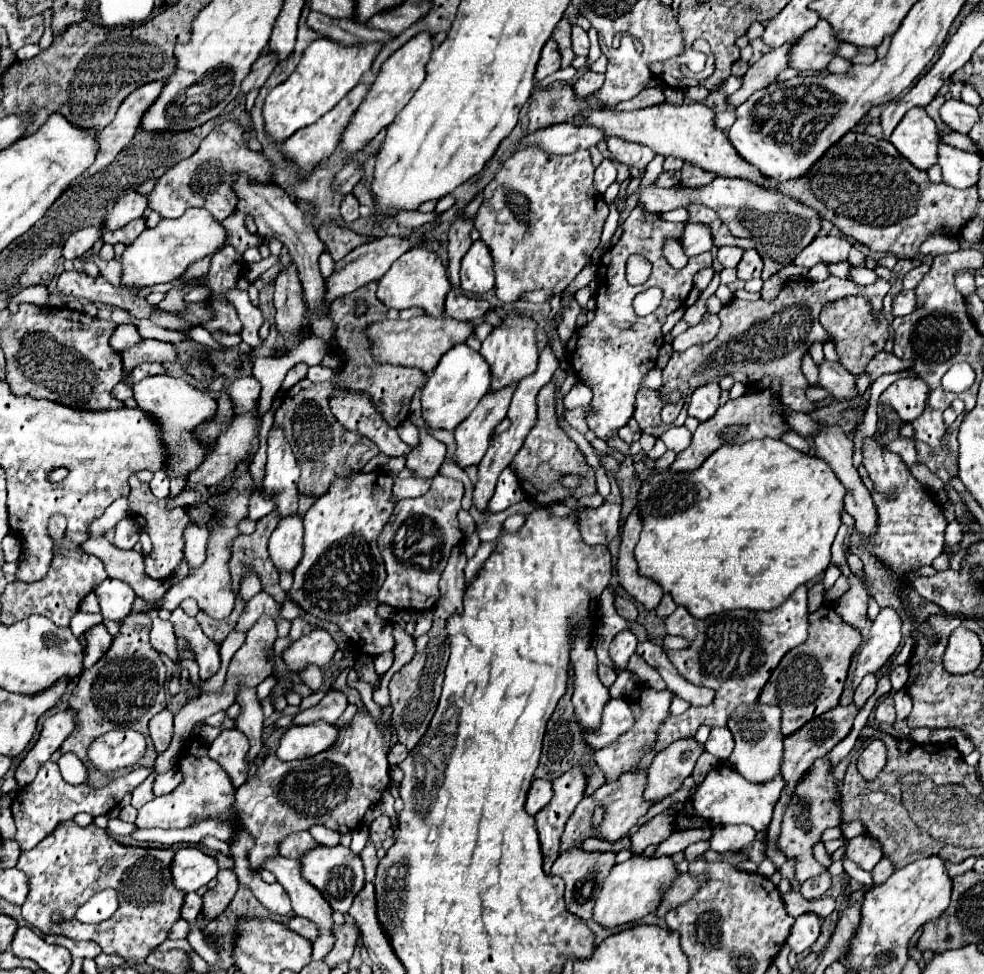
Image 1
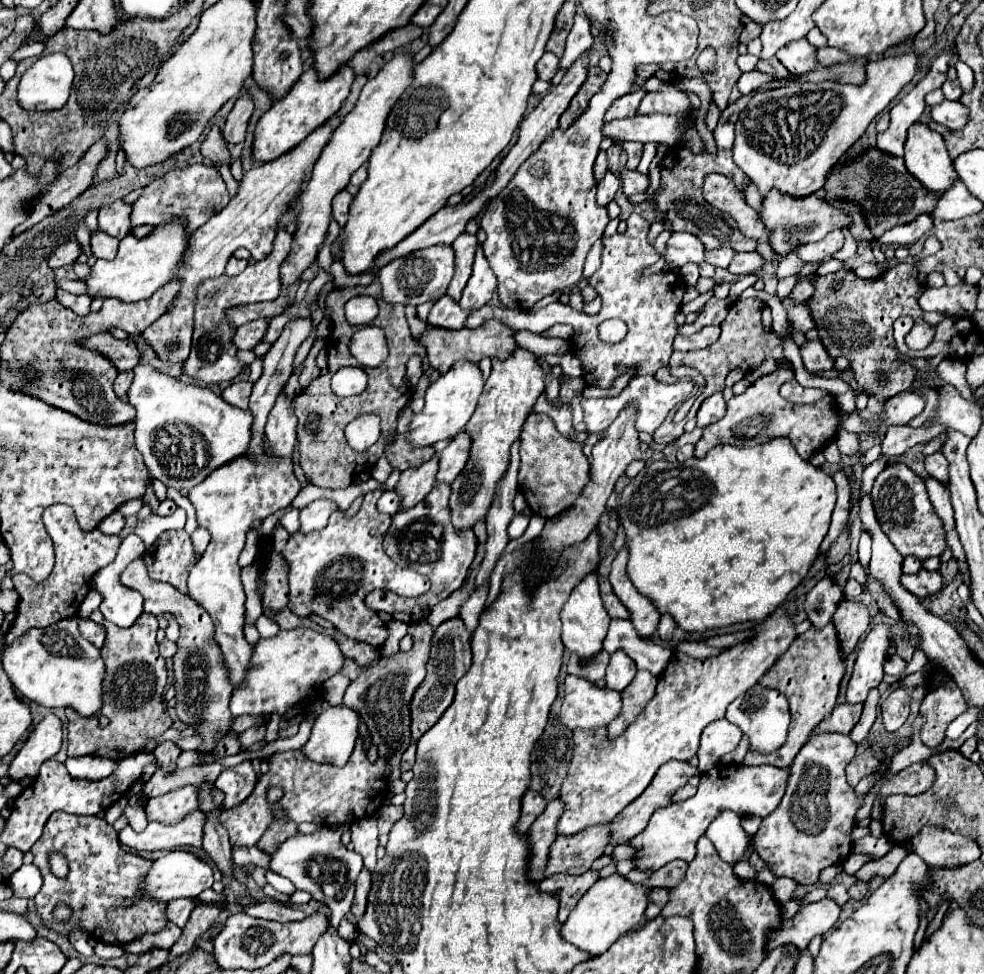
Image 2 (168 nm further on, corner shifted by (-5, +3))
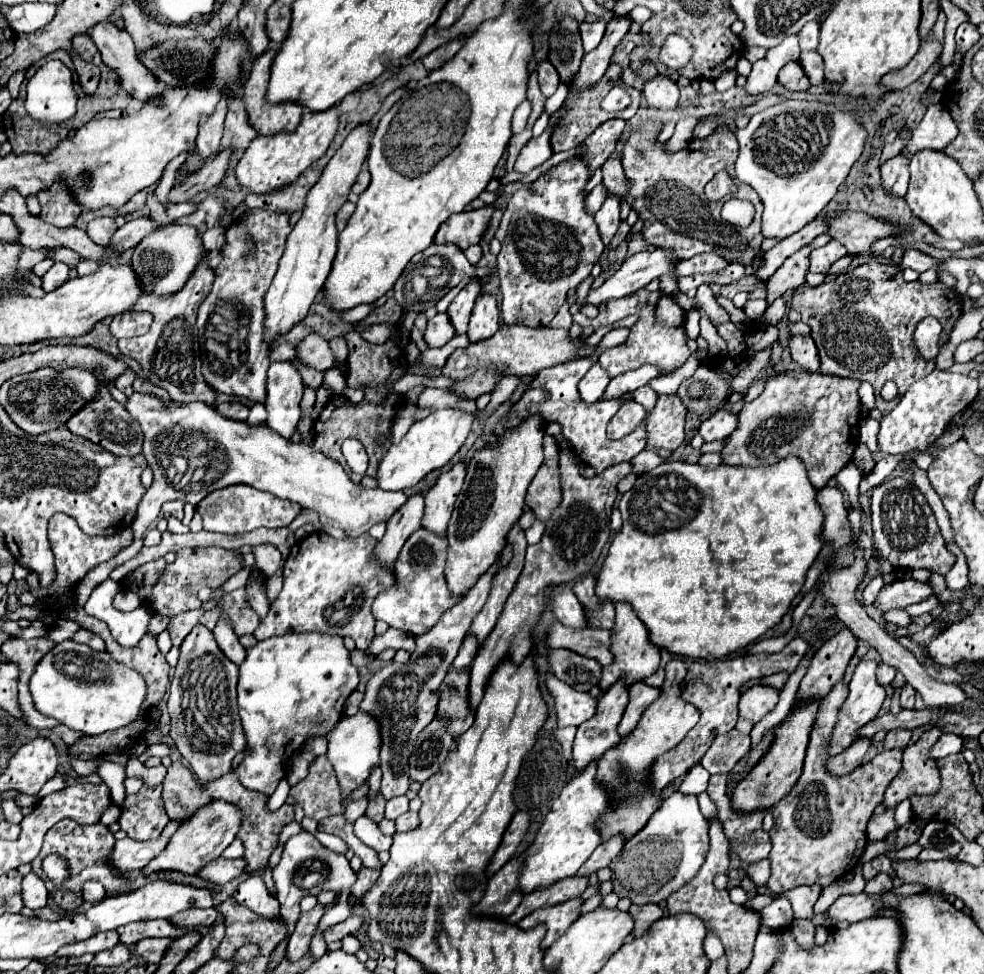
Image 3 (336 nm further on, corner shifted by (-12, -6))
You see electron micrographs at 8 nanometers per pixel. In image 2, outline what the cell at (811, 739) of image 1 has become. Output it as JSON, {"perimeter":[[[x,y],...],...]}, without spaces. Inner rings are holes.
{"perimeter":[[[843,703],[843,705],[837,705],[835,709],[833,709],[833,713],[829,715],[829,717],[825,717],[815,729],[813,729],[813,733],[835,733],[835,731],[839,731],[839,733],[845,733],[845,735],[849,735],[849,731],[857,725],[857,721],[859,721],[859,717],[861,717],[861,709],[863,709],[863,705],[861,703],[855,703],[855,705],[851,705],[851,703]]]}

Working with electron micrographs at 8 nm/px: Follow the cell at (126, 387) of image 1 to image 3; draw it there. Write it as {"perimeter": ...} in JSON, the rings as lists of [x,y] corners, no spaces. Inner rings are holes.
{"perimeter":[[[126,370],[126,372],[122,372],[118,378],[116,378],[116,388],[120,390],[120,392],[124,392],[126,396],[130,396],[134,390],[132,390],[132,382],[134,382],[134,378],[136,378],[136,374],[134,374],[134,370]]]}

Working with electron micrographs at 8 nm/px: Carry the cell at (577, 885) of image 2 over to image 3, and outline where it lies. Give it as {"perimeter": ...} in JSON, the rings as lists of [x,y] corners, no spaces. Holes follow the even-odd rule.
{"perimeter":[[[574,898],[574,902],[564,902],[562,906],[548,906],[546,910],[536,910],[534,914],[528,914],[516,926],[522,930],[530,930],[538,924],[544,924],[546,926],[546,938],[542,940],[542,950],[546,950],[578,918],[580,906],[582,906],[580,898]]]}

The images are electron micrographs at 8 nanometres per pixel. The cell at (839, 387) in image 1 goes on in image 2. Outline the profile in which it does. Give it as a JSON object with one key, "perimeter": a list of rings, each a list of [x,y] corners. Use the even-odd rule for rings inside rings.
{"perimeter":[[[809,341],[801,347],[801,357],[805,367],[811,373],[821,373],[821,371],[833,371],[835,369],[835,361],[829,357],[827,349],[823,347],[821,341]]]}

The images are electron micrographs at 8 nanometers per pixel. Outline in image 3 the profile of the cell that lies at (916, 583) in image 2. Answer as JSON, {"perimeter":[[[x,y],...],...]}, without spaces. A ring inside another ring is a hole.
{"perimeter":[[[906,578],[906,580],[896,580],[894,584],[888,584],[888,586],[882,586],[882,590],[878,592],[876,600],[874,600],[874,606],[886,614],[888,610],[904,610],[906,606],[910,604],[916,604],[928,596],[932,596],[932,588],[930,584],[926,582],[916,582],[912,578]]]}

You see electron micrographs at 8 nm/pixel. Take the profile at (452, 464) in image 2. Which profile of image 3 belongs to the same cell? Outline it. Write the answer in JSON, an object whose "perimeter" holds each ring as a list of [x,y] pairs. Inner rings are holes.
{"perimeter":[[[456,462],[452,466],[452,470],[442,474],[438,478],[436,486],[426,492],[426,498],[424,498],[426,506],[424,506],[424,518],[422,518],[420,528],[428,530],[436,536],[446,534],[446,526],[448,526],[450,514],[454,510],[454,502],[460,494],[464,476],[466,476],[466,464]]]}

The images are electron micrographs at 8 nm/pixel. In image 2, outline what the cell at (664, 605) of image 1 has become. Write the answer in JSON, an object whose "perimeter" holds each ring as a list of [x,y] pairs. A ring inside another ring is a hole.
{"perimeter":[[[661,615],[657,633],[659,633],[661,639],[671,639],[671,635],[667,635],[667,633],[673,633],[675,627],[677,627],[677,625],[675,625],[675,619],[673,619],[673,617],[669,617],[669,615]]]}

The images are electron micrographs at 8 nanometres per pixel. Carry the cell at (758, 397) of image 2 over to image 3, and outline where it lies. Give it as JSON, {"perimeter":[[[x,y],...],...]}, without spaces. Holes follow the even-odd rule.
{"perimeter":[[[782,372],[774,378],[770,378],[764,386],[764,392],[744,404],[740,410],[738,418],[740,424],[730,434],[726,448],[722,450],[724,464],[732,466],[772,466],[784,460],[786,456],[798,456],[808,472],[808,478],[814,488],[822,488],[828,484],[830,478],[834,478],[846,464],[852,462],[852,454],[856,450],[856,422],[860,424],[862,416],[862,404],[858,396],[860,380],[850,380],[850,378],[840,378],[840,376],[826,376],[820,372]]]}

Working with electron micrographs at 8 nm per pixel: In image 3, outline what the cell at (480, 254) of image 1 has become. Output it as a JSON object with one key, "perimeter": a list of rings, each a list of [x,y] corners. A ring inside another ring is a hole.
{"perimeter":[[[480,294],[468,326],[470,342],[486,340],[494,336],[498,328],[500,328],[500,310],[496,306],[496,298],[490,294]]]}

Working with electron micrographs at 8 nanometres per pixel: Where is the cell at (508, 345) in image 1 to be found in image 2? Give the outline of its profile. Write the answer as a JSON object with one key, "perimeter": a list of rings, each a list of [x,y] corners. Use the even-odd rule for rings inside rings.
{"perimeter":[[[517,347],[507,359],[497,359],[497,357],[493,359],[493,369],[485,381],[479,405],[469,423],[465,425],[467,433],[473,437],[471,457],[463,473],[459,473],[459,477],[451,485],[453,491],[449,505],[451,505],[453,525],[457,529],[473,527],[477,519],[485,517],[487,505],[491,503],[495,481],[499,481],[503,469],[507,469],[509,447],[515,439],[519,439],[521,425],[543,389],[545,389],[545,373],[535,353]]]}

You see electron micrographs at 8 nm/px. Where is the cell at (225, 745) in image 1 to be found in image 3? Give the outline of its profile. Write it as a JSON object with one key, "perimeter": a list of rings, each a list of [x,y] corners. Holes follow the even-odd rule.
{"perimeter":[[[214,802],[214,806],[208,806],[202,810],[202,814],[194,816],[186,826],[180,826],[176,834],[170,838],[166,850],[162,850],[148,866],[142,868],[142,874],[162,872],[162,870],[176,870],[184,874],[194,874],[198,868],[206,866],[206,862],[218,858],[226,846],[232,844],[236,832],[238,832],[238,812],[232,810],[232,806],[226,806],[226,802]]]}

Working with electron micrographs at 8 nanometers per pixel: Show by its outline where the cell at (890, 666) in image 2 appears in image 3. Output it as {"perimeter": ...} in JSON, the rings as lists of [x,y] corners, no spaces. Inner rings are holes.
{"perimeter":[[[878,664],[878,668],[876,668],[876,680],[880,684],[890,684],[894,680],[894,674],[896,674],[896,670],[888,664]]]}

